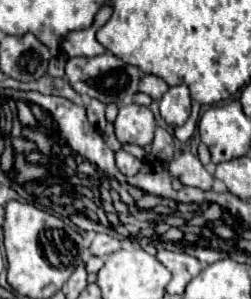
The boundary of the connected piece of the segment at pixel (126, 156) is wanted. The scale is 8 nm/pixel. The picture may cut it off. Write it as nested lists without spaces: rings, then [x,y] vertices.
[[[118,151],[118,153],[116,153],[116,165],[118,165],[118,169],[120,169],[124,175],[132,177],[132,175],[136,175],[136,173],[140,171],[142,161],[138,161],[134,155],[130,155],[130,153],[126,153],[126,151]]]

